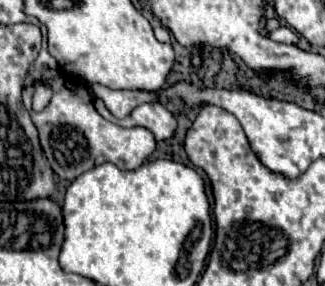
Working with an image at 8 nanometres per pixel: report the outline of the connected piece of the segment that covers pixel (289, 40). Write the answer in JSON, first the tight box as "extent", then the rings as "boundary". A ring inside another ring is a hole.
{"extent":[269,26,299,44],"boundary":[[[279,26],[279,28],[273,30],[269,36],[271,36],[275,42],[283,42],[283,44],[299,44],[297,32],[295,32],[293,28],[289,28],[289,26]]]}

